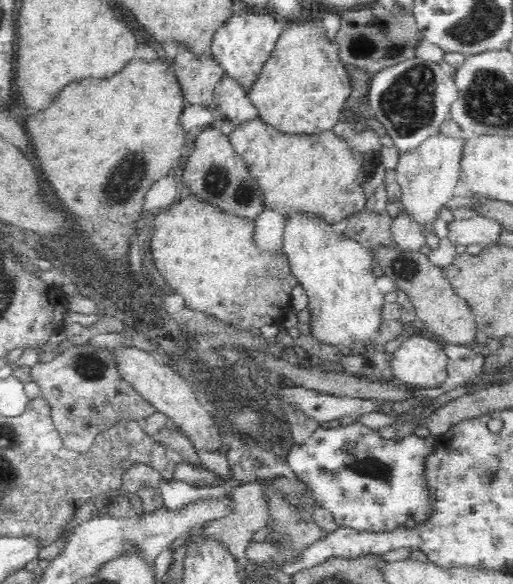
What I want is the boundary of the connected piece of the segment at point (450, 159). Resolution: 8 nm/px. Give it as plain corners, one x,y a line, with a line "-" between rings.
441,132
433,137
425,139
419,147
415,147
413,151
402,153
399,156
399,161
396,167
396,178
402,189
402,198
400,203
403,205
405,215
410,219
415,220
424,229
426,225
430,225
433,230
432,224
439,218
438,212
446,205
446,203
453,197
456,185
460,180
460,161
463,155
464,145
466,140
457,137
447,137

